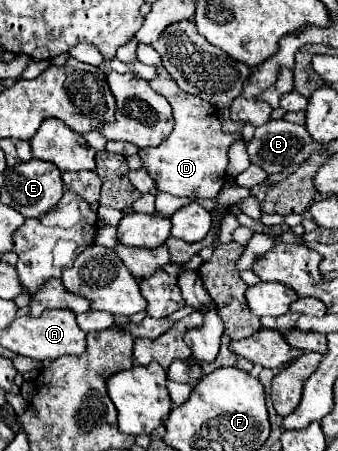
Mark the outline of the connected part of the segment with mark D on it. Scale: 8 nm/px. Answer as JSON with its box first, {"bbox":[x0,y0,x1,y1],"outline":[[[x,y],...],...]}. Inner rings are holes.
{"bbox":[137,68,241,198],"outline":[[[159,68],[157,78],[149,82],[149,86],[167,98],[173,108],[173,130],[171,134],[153,148],[141,148],[137,154],[143,162],[143,168],[155,180],[155,188],[159,192],[167,192],[173,196],[187,198],[215,198],[225,184],[227,170],[227,150],[235,140],[241,140],[241,134],[225,134],[221,130],[221,122],[211,104],[203,104],[199,96],[191,96],[183,92],[173,78],[169,78],[167,70]]]}

